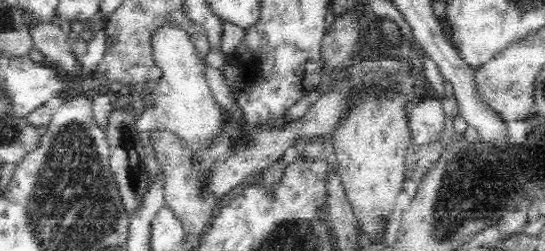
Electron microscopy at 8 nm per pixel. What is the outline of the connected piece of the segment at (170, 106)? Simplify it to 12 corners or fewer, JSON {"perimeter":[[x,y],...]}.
{"perimeter":[[175,25],[151,39],[161,79],[137,131],[213,145],[227,111],[205,61]]}

